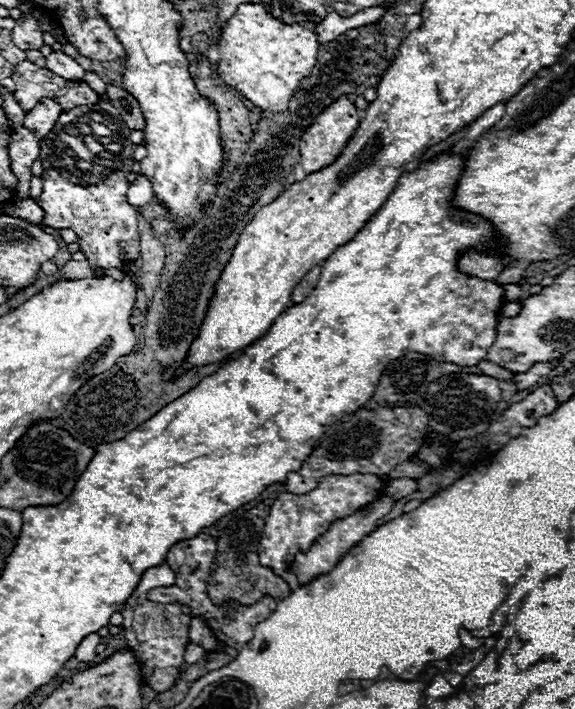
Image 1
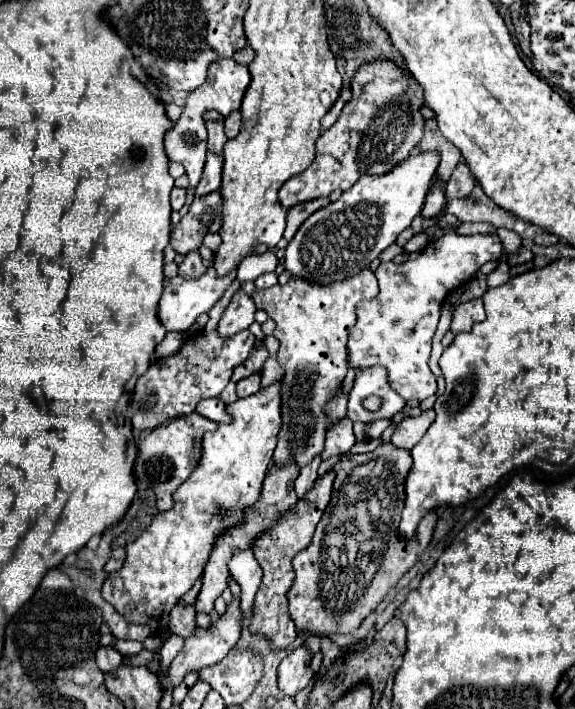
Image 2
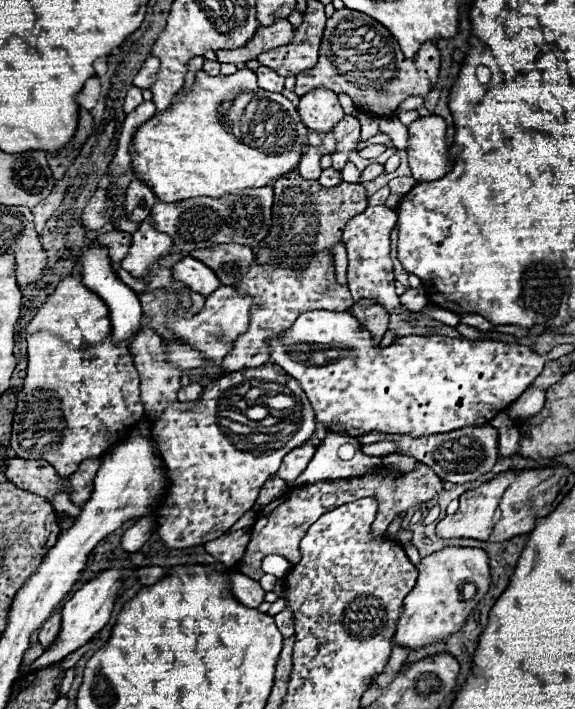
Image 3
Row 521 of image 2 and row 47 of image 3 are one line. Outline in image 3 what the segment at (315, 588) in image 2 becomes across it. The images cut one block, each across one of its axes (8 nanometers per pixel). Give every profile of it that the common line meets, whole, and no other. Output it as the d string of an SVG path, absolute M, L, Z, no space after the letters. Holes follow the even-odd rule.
M336 10L326 22L320 44L318 64L296 76L294 92L298 96L316 88L328 88L336 94L348 94L358 110L374 116L390 116L410 96L426 98L438 80L440 50L428 42L414 58L406 58L396 44L396 38L370 16L356 10Z

